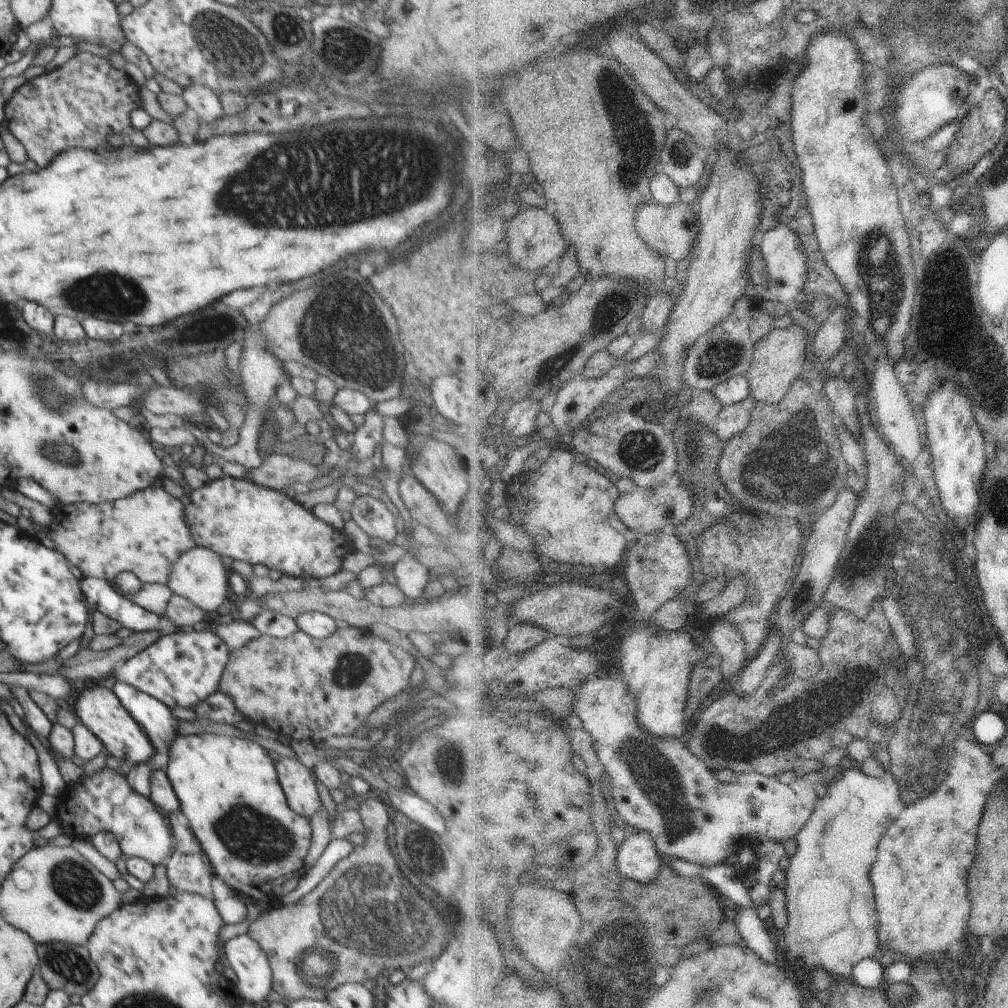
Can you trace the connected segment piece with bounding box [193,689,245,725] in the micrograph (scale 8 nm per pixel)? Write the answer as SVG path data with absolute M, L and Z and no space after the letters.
M219 689L214 694L208 696L206 700L202 700L194 708L193 712L196 718L221 722L222 724L235 725L236 722L240 722L245 718L242 712L238 712L234 700Z

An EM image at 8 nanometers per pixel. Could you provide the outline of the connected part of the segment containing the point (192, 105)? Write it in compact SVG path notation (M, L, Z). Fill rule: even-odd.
M203 84L188 86L181 97L186 101L191 115L196 116L204 123L224 118L220 99L208 86L204 86Z

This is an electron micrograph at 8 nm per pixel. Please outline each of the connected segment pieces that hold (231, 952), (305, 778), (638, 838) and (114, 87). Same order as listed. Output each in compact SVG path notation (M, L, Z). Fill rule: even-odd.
M242 934L228 940L223 951L238 977L238 997L253 1005L264 1002L273 989L272 969L267 954L258 942L252 940L250 935Z
M280 757L280 760L274 761L274 766L287 804L294 812L310 819L314 812L318 812L318 808L329 805L325 792L315 773L297 758Z
M638 831L629 838L624 839L624 846L619 850L616 858L616 865L620 870L623 878L632 880L655 881L662 874L662 854L658 850L658 843L655 836L650 831Z
M81 52L77 55L74 55L61 67L52 72L47 72L40 74L35 72L28 77L28 80L18 88L18 90L13 94L11 99L7 101L4 108L4 124L7 129L14 135L14 137L22 143L28 154L28 158L36 163L39 168L46 168L58 154L68 150L69 148L83 148L90 149L95 151L99 145L105 145L107 152L114 151L115 149L110 145L109 142L106 142L106 138L111 133L125 133L131 127L132 122L130 122L130 112L132 110L138 110L140 106L140 94L138 85L134 82L133 79L129 77L123 71L118 70L112 66L109 58L100 57L96 54L90 52Z

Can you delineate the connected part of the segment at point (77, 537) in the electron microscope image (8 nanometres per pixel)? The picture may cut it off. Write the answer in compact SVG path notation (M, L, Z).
M160 483L114 502L74 503L60 506L60 516L58 514L54 516L54 521L47 531L44 536L53 541L54 550L61 552L71 566L76 566L82 572L83 577L102 578L110 583L113 583L118 574L128 571L137 576L141 583L158 582L167 585L172 564L184 552L197 546L184 516L184 505L178 498L168 494Z

